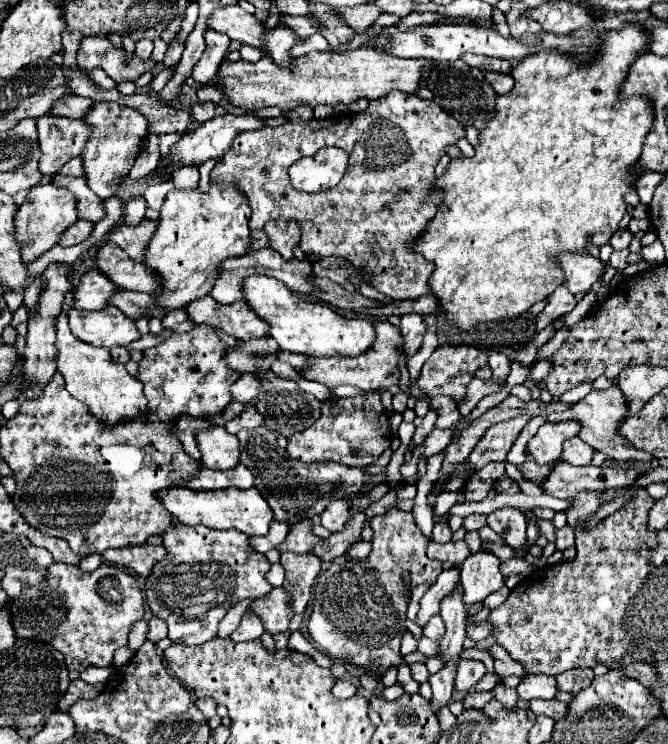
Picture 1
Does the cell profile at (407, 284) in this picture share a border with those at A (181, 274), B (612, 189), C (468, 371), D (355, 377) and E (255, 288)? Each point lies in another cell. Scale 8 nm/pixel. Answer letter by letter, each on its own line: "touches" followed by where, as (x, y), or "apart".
A: touches (240, 193)
B: touches (423, 231)
C: apart
D: apart
E: apart

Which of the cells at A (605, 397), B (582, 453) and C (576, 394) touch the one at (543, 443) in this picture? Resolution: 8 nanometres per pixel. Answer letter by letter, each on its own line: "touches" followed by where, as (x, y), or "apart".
A: touches (568, 420)
B: touches (564, 442)
C: apart

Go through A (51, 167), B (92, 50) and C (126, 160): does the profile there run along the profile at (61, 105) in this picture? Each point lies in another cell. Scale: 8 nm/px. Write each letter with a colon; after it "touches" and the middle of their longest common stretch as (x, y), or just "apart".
A: touches (64, 116)
B: apart
C: touches (88, 109)

